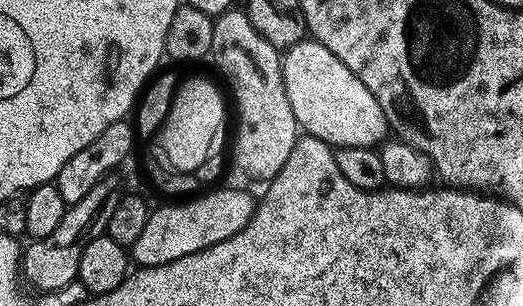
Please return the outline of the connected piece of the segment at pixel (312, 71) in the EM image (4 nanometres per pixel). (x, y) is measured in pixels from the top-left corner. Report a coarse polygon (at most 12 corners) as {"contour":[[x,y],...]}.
{"contour":[[305,40],[282,73],[294,119],[342,150],[385,141],[379,100]]}

